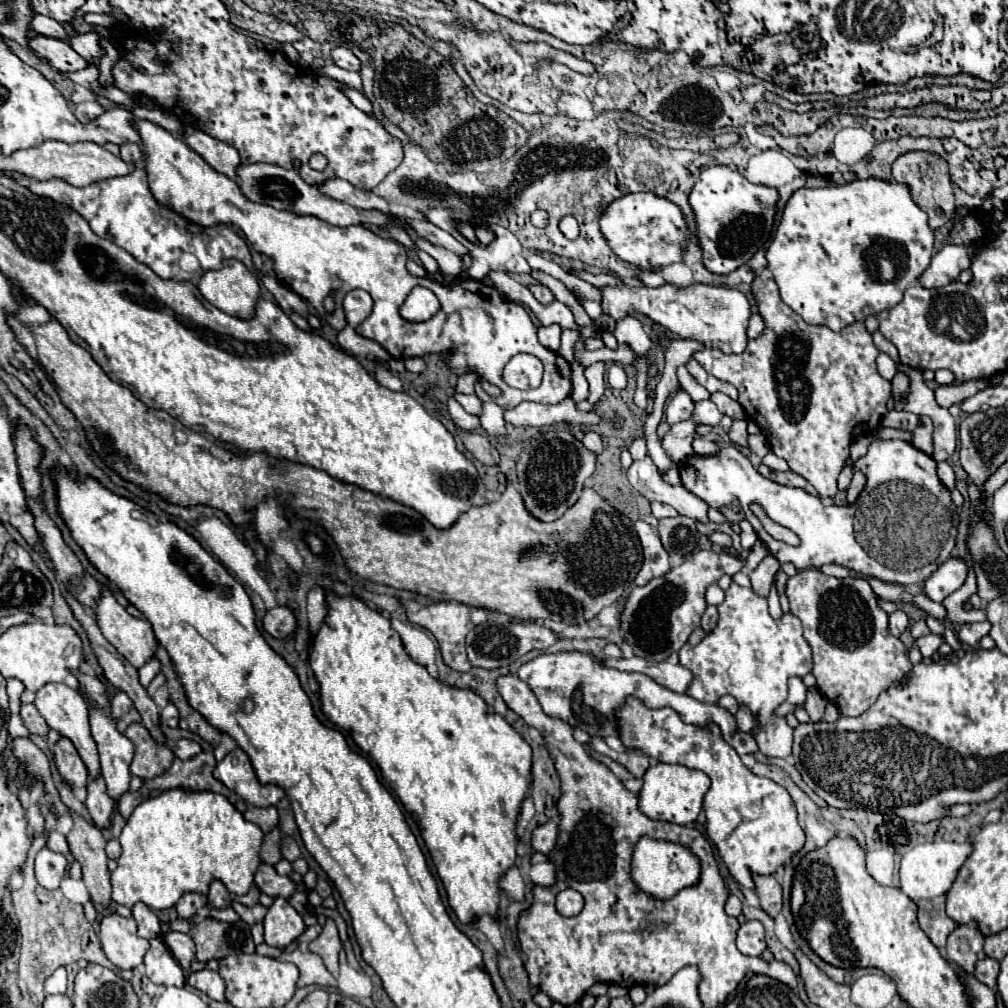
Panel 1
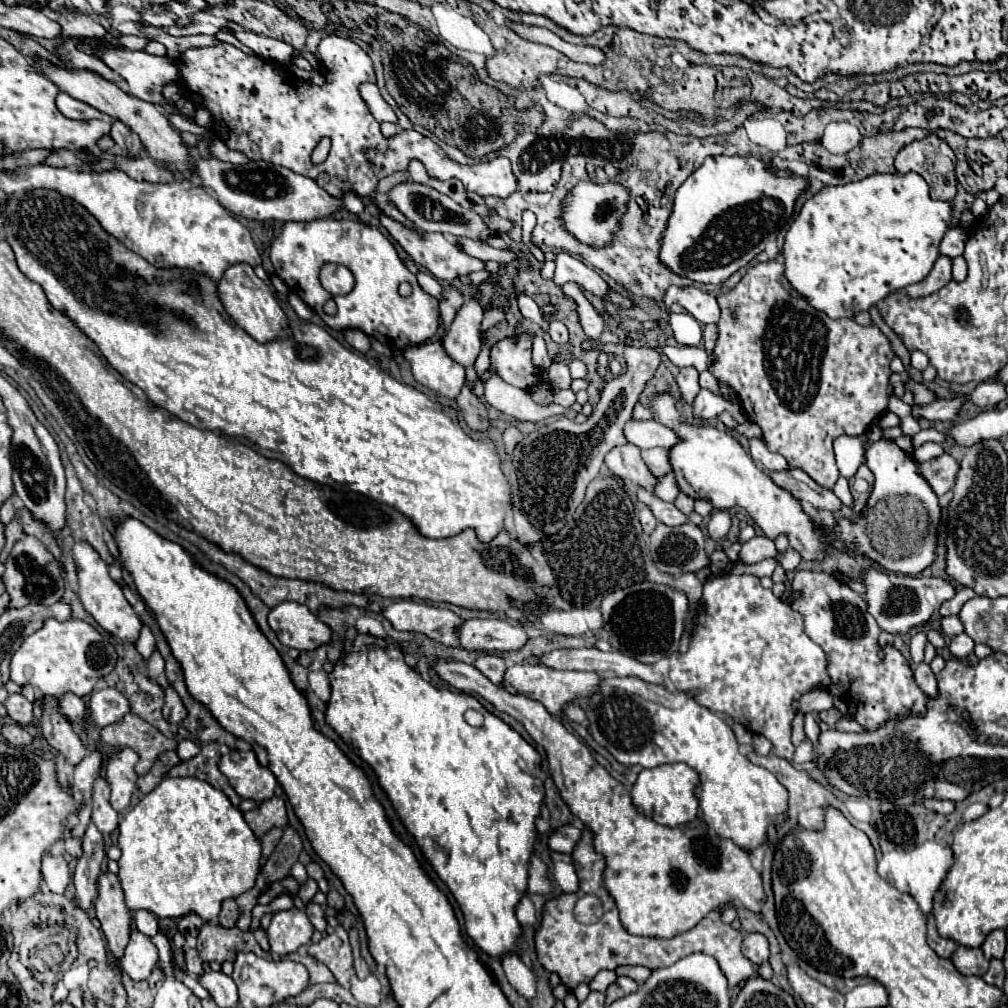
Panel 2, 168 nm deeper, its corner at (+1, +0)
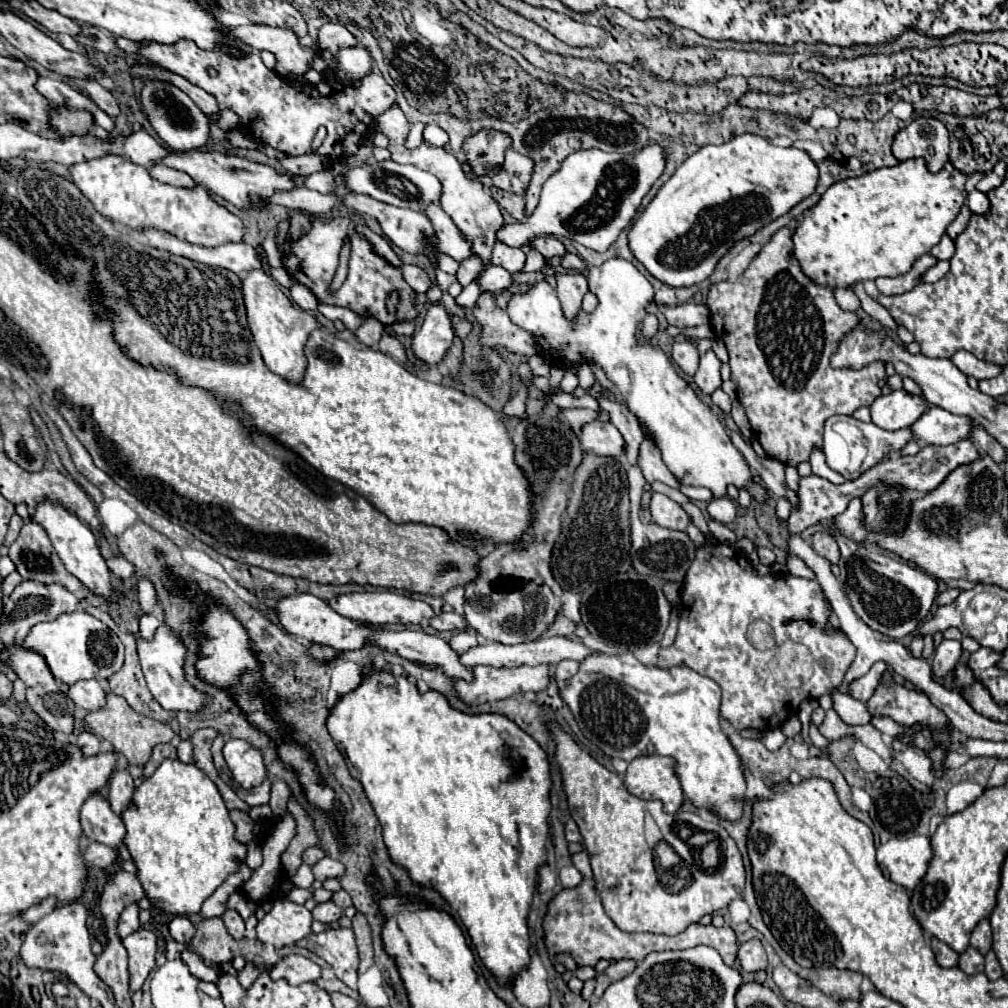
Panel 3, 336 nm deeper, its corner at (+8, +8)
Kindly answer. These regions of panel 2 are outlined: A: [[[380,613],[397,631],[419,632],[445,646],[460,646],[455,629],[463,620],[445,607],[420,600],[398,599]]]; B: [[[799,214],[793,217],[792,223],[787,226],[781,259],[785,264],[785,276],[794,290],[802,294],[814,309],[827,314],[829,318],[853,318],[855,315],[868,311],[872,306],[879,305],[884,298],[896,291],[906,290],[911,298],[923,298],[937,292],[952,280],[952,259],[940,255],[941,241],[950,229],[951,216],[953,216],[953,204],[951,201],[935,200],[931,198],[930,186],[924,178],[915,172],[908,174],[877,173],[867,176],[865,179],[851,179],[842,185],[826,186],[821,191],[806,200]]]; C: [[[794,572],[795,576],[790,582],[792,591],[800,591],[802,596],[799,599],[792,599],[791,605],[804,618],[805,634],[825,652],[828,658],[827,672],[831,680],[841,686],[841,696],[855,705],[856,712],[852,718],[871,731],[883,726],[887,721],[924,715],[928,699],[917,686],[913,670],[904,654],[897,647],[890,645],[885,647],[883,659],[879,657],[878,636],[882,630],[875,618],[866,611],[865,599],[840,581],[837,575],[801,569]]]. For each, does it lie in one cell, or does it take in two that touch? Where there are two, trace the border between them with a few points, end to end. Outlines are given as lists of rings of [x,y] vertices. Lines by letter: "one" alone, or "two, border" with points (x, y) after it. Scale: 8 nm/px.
A: one
B: two, border (939, 254), (925, 277), (910, 283), (904, 289)
C: one

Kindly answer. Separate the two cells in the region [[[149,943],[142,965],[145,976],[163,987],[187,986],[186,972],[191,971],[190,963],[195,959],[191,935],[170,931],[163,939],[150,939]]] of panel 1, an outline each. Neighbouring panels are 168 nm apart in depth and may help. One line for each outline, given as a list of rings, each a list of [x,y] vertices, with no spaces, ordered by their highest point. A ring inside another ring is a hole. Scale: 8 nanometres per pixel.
[[[170,931],[163,938],[163,942],[167,948],[172,951],[172,955],[180,963],[180,967],[185,972],[191,971],[190,966],[195,959],[195,945],[190,934],[182,934],[182,932]]]
[[[162,938],[150,939],[150,949],[143,959],[142,970],[154,984],[163,987],[187,986],[186,972],[180,967],[172,951],[167,948]]]

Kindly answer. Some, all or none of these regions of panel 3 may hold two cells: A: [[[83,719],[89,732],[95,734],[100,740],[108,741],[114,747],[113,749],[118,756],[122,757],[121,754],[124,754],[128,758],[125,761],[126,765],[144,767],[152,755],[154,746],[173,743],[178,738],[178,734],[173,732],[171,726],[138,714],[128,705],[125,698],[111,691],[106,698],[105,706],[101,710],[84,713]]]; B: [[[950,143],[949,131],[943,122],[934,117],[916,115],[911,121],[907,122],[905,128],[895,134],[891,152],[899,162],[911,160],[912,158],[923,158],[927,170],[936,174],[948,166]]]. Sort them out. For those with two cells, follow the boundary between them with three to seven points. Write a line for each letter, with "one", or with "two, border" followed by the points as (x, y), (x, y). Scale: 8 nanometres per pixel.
A: one
B: one

